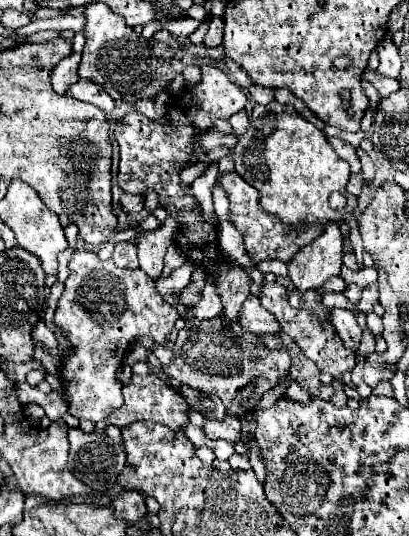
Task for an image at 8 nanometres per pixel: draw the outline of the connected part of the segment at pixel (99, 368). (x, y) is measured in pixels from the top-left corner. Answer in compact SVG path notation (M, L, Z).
M76 249L68 269L70 275L54 313L54 325L60 327L70 341L60 381L70 399L70 415L76 419L102 421L114 409L122 407L118 369L124 363L128 347L140 337L150 337L156 345L168 345L168 335L180 315L174 305L158 295L156 281L142 269L120 269L112 259L100 261L96 251L88 249Z

